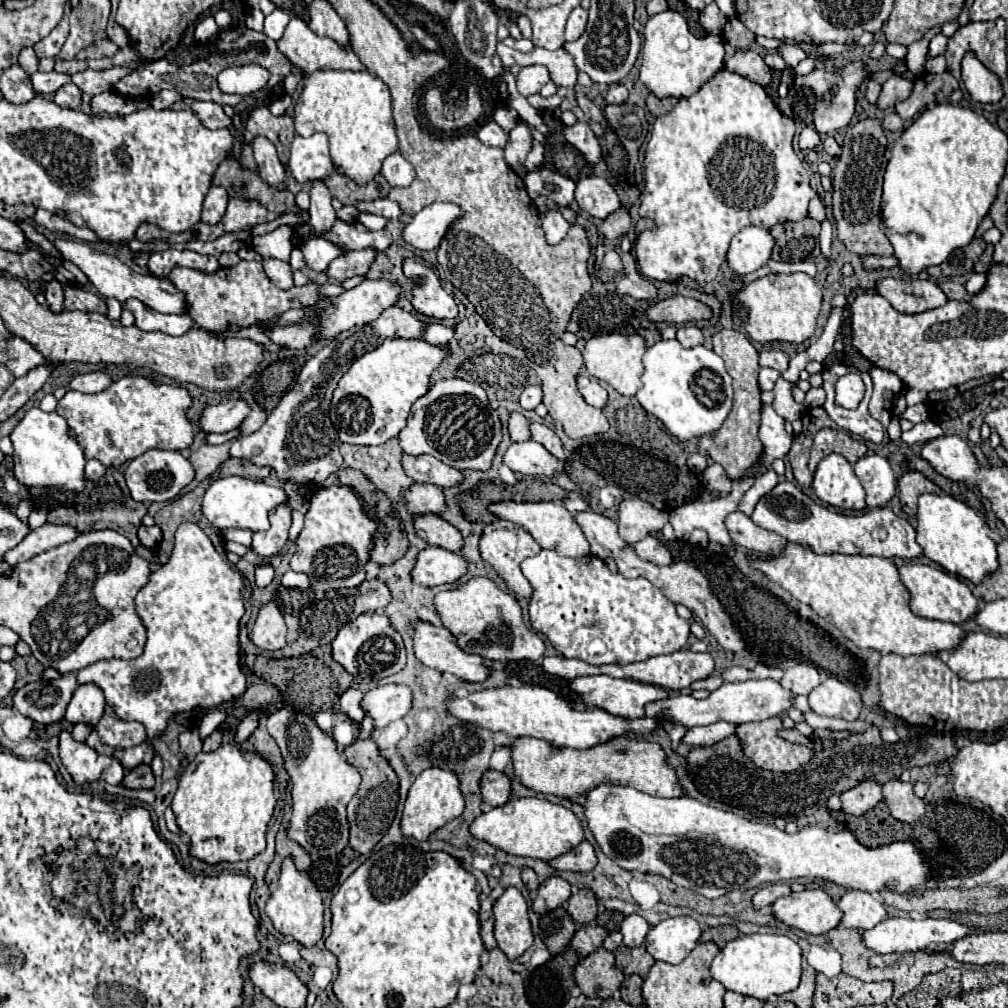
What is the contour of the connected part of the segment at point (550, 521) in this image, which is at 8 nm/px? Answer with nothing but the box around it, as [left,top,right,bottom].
[488,501,588,559]

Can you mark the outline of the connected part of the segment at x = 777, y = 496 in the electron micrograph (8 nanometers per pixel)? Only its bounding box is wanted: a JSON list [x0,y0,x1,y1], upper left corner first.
[750,481,922,559]

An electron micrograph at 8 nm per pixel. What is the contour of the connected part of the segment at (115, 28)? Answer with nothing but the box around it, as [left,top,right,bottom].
[108,19,130,47]

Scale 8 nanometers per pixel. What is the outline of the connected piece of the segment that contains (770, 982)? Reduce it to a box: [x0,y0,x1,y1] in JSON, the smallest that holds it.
[710,935,802,1001]

